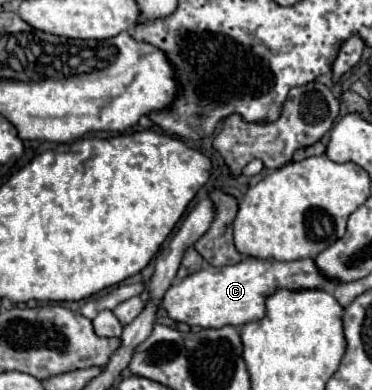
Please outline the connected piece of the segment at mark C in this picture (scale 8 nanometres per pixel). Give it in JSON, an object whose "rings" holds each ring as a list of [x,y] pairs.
{"rings":[[[247,258],[235,266],[221,266],[207,270],[199,270],[189,274],[175,286],[171,286],[161,298],[161,308],[173,322],[183,322],[187,326],[201,328],[223,328],[223,326],[243,326],[247,322],[259,320],[265,314],[265,300],[277,288],[301,290],[301,288],[319,288],[323,278],[315,274],[315,262],[295,260],[295,262],[275,262],[275,260],[259,260]]]}

